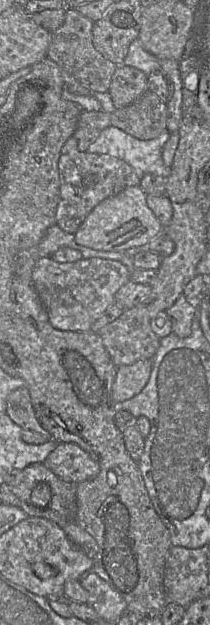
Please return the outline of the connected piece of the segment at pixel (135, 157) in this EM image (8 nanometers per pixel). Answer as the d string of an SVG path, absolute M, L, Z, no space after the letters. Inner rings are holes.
M109 126L88 147L88 152L108 154L128 163L141 178L146 173L168 178L170 167L162 159L162 149L170 137L167 128L156 138L140 140L123 130Z

